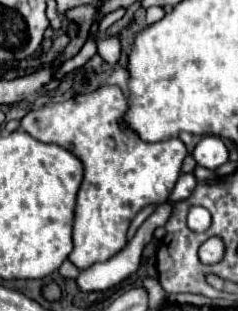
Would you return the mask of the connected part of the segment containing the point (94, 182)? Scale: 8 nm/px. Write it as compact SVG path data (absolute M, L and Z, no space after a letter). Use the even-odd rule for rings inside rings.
M100 86L92 94L76 96L66 102L46 106L42 110L30 112L22 118L22 128L40 142L58 144L68 148L84 164L84 180L78 190L76 218L74 218L74 250L68 260L78 270L88 270L96 262L106 262L126 246L126 230L132 218L150 204L162 204L170 198L170 192L180 176L180 166L186 156L186 146L180 138L170 138L164 142L148 144L142 142L134 132L124 128L122 116L128 108L126 96L118 86Z

